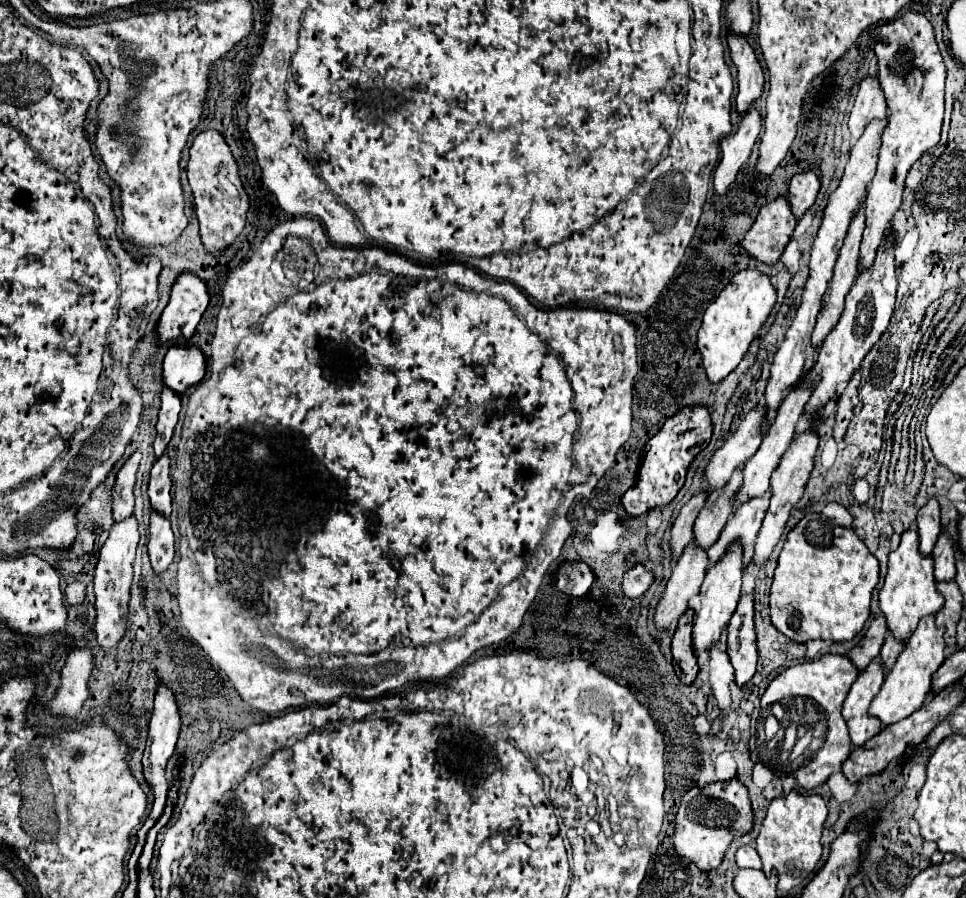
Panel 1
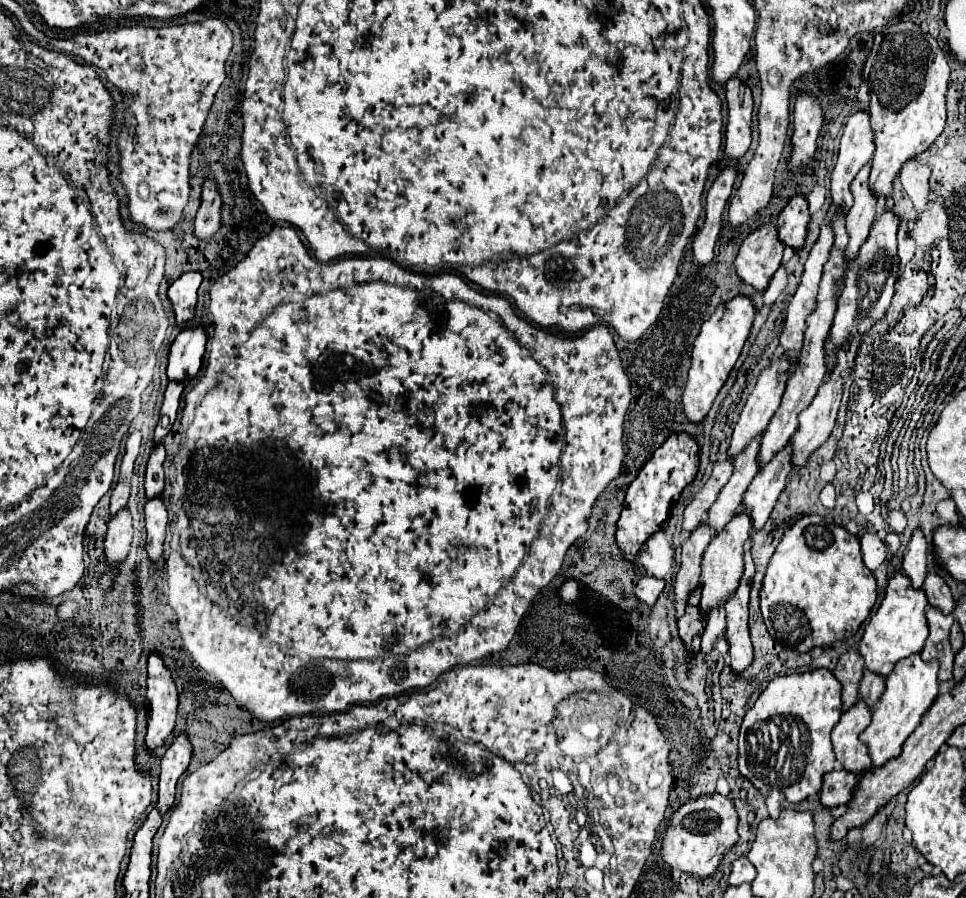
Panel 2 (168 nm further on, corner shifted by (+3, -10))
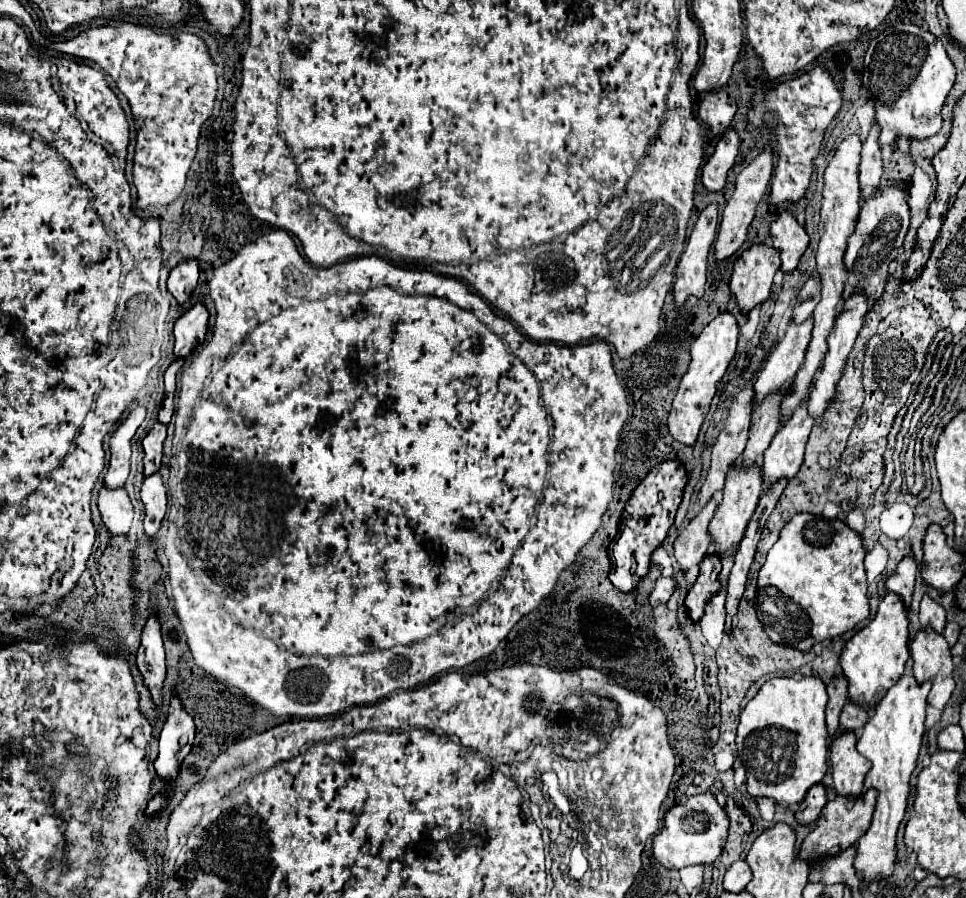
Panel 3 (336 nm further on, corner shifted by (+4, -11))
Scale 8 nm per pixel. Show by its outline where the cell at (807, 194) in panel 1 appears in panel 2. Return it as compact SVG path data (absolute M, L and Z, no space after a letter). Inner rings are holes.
M802 194L788 200L786 208L778 216L778 236L784 244L792 248L802 248L806 238L806 228L810 222L808 202Z

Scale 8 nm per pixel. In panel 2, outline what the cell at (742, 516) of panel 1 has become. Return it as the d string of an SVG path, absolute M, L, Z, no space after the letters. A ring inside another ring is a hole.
M786 446L784 450L780 450L770 464L766 464L752 480L752 484L748 486L744 500L742 500L742 512L746 512L752 518L752 528L754 532L762 530L770 512L776 506L776 500L780 496L780 492L784 490L786 482L788 482L788 474L792 472L792 464L790 464L790 456L792 450L790 446Z

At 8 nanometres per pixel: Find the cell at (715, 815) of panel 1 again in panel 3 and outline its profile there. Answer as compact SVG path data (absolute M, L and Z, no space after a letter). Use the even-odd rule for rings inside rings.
M711 793L689 797L685 803L675 805L665 815L663 829L653 837L653 857L665 869L683 869L689 865L713 863L725 845L729 817L723 807L717 805Z

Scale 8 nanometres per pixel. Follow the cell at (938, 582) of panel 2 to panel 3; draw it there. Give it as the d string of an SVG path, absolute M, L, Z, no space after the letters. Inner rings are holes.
M923 597L921 609L919 609L919 621L921 621L923 629L931 627L935 633L943 633L943 629L945 629L945 609L939 603L935 603L931 597Z

